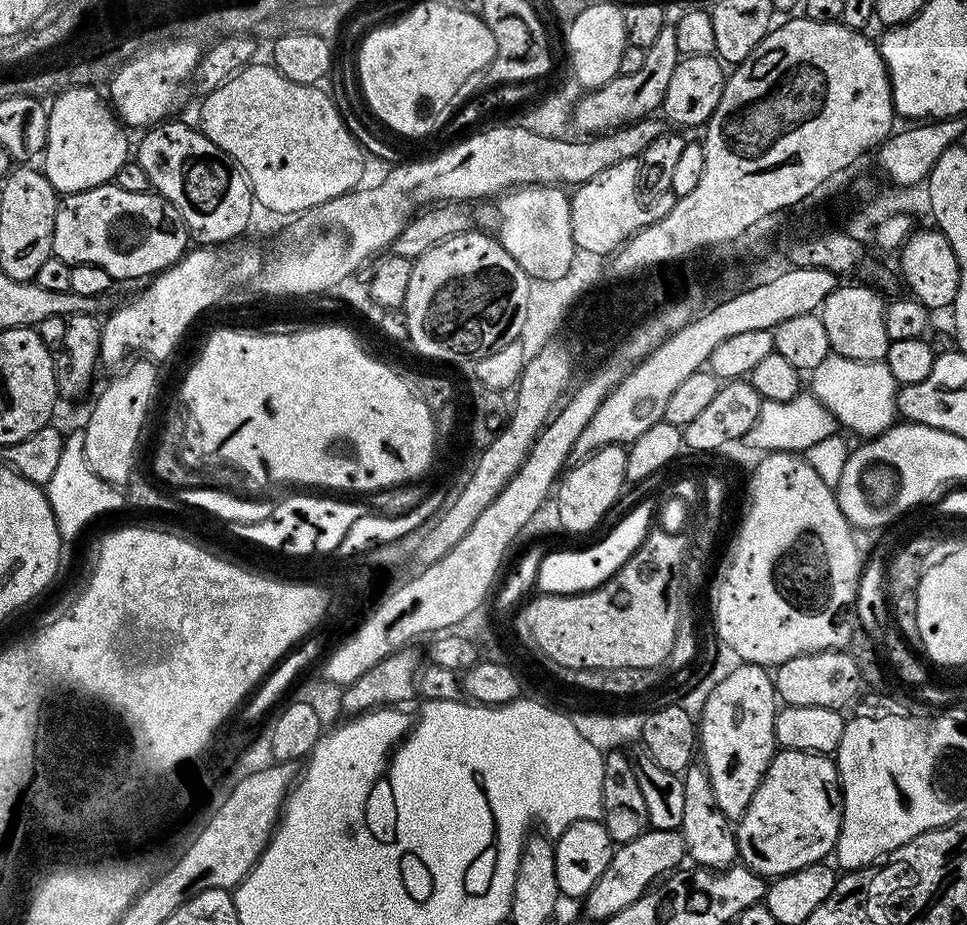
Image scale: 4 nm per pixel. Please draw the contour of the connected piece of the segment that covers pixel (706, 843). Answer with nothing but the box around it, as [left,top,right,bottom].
[678,766,738,868]

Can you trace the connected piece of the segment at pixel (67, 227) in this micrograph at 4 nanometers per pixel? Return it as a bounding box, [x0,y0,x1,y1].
[53,182,190,282]

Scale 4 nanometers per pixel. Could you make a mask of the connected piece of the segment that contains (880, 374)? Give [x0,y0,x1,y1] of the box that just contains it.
[811,354,898,438]

